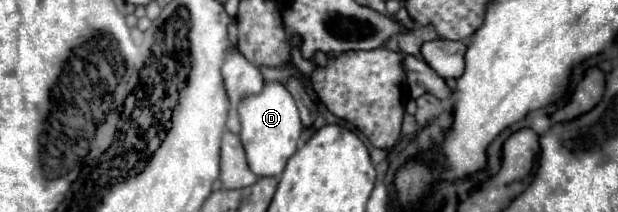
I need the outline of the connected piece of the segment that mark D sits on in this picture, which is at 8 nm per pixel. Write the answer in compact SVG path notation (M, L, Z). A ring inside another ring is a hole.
M266 82L260 94L248 96L244 98L244 102L240 102L238 116L242 122L240 140L246 150L250 170L256 176L280 176L284 172L288 158L296 152L302 132L298 108L290 92L278 82Z

